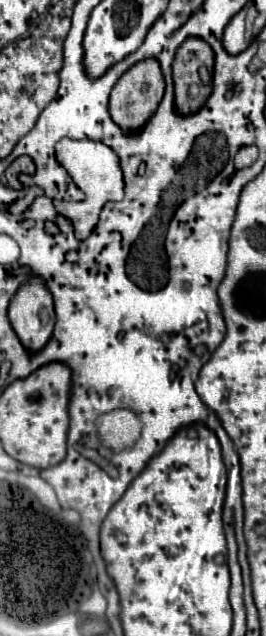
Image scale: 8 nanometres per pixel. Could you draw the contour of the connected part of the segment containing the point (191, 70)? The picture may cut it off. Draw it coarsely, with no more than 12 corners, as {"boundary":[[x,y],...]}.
{"boundary":[[189,36],[173,62],[175,106],[197,112],[211,94],[199,66],[213,72],[215,54]]}

